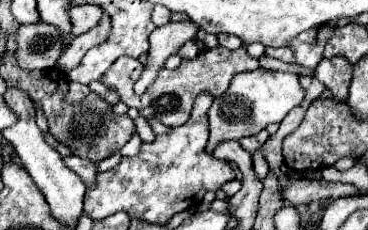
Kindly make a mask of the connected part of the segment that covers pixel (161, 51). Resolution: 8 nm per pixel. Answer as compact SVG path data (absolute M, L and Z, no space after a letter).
M183 20L183 22L169 22L161 28L157 28L151 36L149 36L149 54L147 54L147 66L145 72L141 74L141 78L135 82L135 94L143 94L147 90L147 86L157 78L157 72L163 68L163 62L177 54L177 50L189 42L195 40L199 32L199 26L191 20Z

